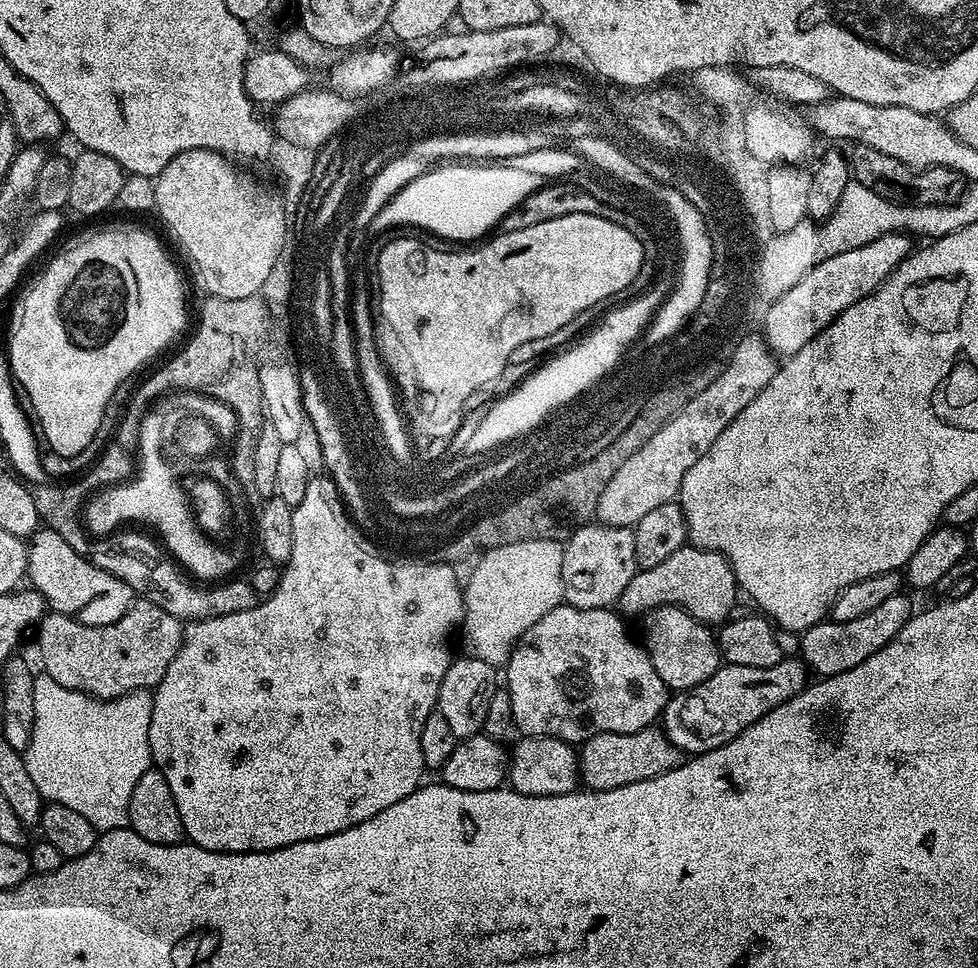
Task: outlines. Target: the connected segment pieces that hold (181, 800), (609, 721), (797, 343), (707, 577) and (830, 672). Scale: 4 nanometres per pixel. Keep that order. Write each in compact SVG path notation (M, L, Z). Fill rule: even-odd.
M312 474L306 482L306 494L302 502L292 510L294 518L294 550L290 550L290 558L287 564L283 565L280 573L278 586L273 590L271 596L265 596L257 603L256 607L250 610L242 610L242 614L226 614L222 618L210 618L209 620L197 620L187 625L184 641L180 643L178 654L174 654L174 662L166 670L162 682L157 684L152 692L152 713L150 714L150 750L152 751L152 763L155 771L166 778L166 786L170 786L170 794L174 794L174 806L178 806L178 814L182 818L184 835L191 843L211 852L269 852L275 848L285 848L298 842L317 840L323 836L333 836L342 830L350 830L350 826L358 826L358 822L366 822L374 818L386 806L394 806L394 802L402 802L415 788L421 787L420 775L426 772L424 759L422 758L422 725L426 718L437 711L436 699L438 690L442 686L442 678L446 678L448 665L454 659L454 653L448 649L448 639L452 631L461 627L464 619L464 590L462 580L456 577L456 568L451 564L425 564L423 562L408 562L412 564L395 564L392 560L383 560L372 552L367 552L362 545L356 541L356 536L351 532L354 524L346 511L345 503L340 497L340 492L331 475Z
M561 602L522 634L503 669L502 680L510 694L513 725L521 728L523 735L583 742L603 732L630 734L651 728L661 719L670 690L658 678L658 670L654 670L643 643L635 644L628 637L623 622L612 608L575 608Z
M891 232L882 234L882 238L874 238L874 242L866 242L866 246L858 246L854 250L826 258L814 266L814 270L807 272L798 286L790 286L790 290L786 290L786 294L782 294L779 300L767 305L762 321L762 335L768 347L777 357L793 356L823 328L830 326L830 322L834 322L842 310L854 306L854 302L866 298L874 289L882 286L885 278L913 251L914 240L909 233Z
M685 546L674 550L674 554L658 562L658 566L639 569L634 578L630 578L630 586L622 590L618 608L625 617L640 618L645 612L653 612L655 608L674 606L686 609L693 618L706 625L720 626L733 615L732 607L736 604L736 596L738 597L738 585L734 570L721 552Z
M901 594L886 598L886 602L881 602L876 609L870 610L870 614L862 614L862 618L854 618L854 622L838 622L828 618L810 626L806 631L799 633L799 659L803 660L805 665L820 678L842 674L858 666L858 662L866 662L870 654L878 654L878 650L882 650L886 642L893 640L898 630L902 630L902 626L906 626L906 622L914 615L914 607L912 608L906 596Z

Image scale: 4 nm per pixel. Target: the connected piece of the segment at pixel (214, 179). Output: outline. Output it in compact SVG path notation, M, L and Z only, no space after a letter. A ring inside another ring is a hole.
M199 148L178 154L178 158L171 160L154 178L155 211L160 212L165 226L180 243L180 248L188 259L188 268L192 271L192 280L204 291L205 297L217 296L231 300L255 297L261 291L265 276L280 249L283 235L280 208L274 205L273 199L265 196L263 186L256 185L255 188L254 185L247 184L236 173L235 166L237 167L229 157L220 152Z

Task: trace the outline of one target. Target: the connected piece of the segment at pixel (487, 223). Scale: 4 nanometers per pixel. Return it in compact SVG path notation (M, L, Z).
M452 162L447 166L437 166L410 182L378 211L371 231L381 234L396 225L412 224L457 242L472 240L483 232L491 233L522 198L530 198L546 183L545 177L514 170L507 162Z

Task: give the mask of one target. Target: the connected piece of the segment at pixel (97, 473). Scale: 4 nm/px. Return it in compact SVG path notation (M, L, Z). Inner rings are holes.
M117 431L115 435L120 439L119 444L112 447L110 452L104 452L104 461L98 468L92 468L91 476L81 475L79 478L69 479L67 481L69 484L62 484L66 482L37 483L32 488L34 506L38 506L38 514L43 527L54 530L54 534L66 538L66 546L70 546L81 554L89 551L87 549L88 536L84 533L83 526L80 525L80 515L84 512L83 504L87 505L93 494L127 481L134 472L134 453L137 451L138 445L132 440L132 432Z

